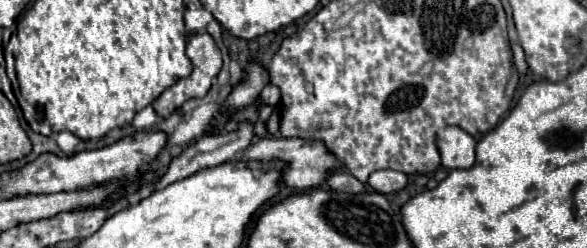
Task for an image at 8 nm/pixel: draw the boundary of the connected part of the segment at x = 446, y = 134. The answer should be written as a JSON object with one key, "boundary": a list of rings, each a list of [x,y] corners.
{"boundary":[[[446,126],[438,130],[436,148],[444,168],[470,168],[474,164],[476,140],[458,126]]]}

